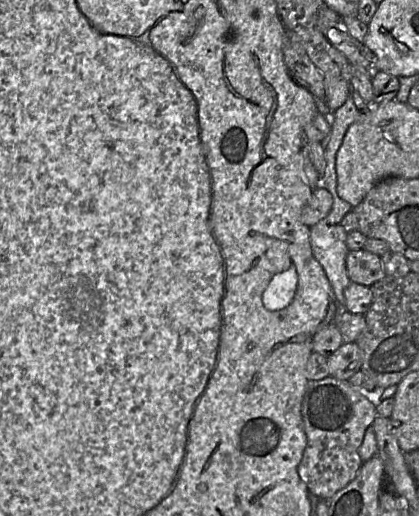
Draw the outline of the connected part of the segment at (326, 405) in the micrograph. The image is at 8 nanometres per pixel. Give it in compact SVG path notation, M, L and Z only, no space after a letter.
M327 376L319 380L309 380L302 402L302 420L307 436L307 444L298 465L298 473L308 490L321 500L327 500L355 479L362 465L359 447L366 429L377 416L376 405L380 402L372 394L364 394L347 380Z

